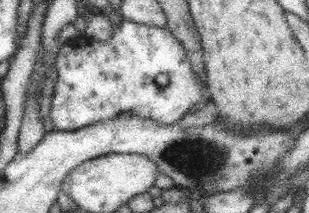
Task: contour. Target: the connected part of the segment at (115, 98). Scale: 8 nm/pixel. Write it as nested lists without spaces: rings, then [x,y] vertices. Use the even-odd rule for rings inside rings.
[[[125,19],[107,42],[81,34],[61,45],[54,68],[57,77],[48,116],[53,129],[59,131],[73,131],[121,112],[171,125],[179,122],[191,106],[210,100],[189,63],[187,50],[166,28]],[[157,74],[167,75],[166,87],[158,88],[153,80]]]

